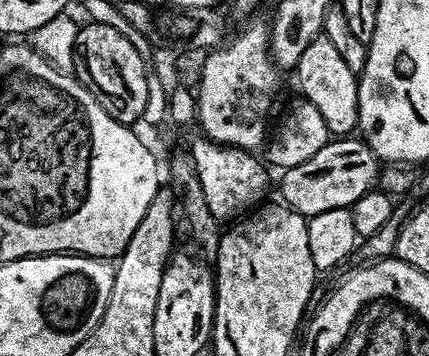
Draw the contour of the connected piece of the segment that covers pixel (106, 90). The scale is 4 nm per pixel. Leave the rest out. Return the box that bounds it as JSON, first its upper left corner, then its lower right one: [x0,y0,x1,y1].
[72,21,149,127]

